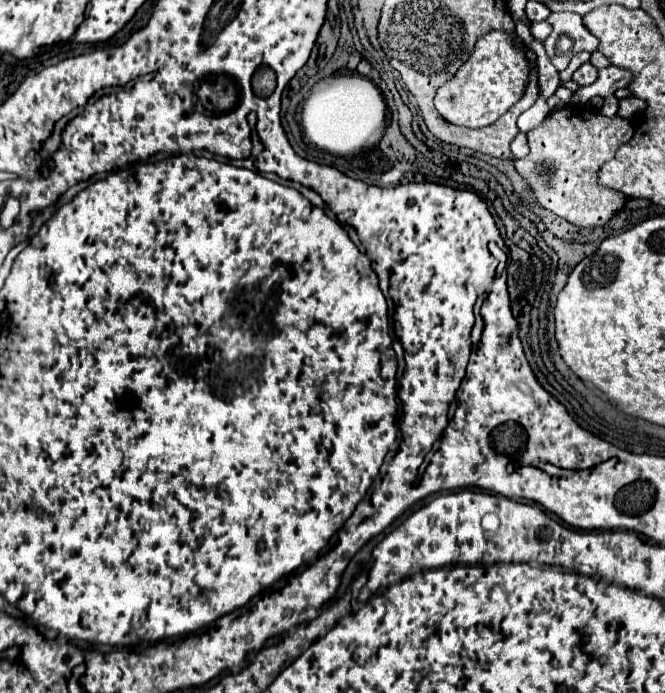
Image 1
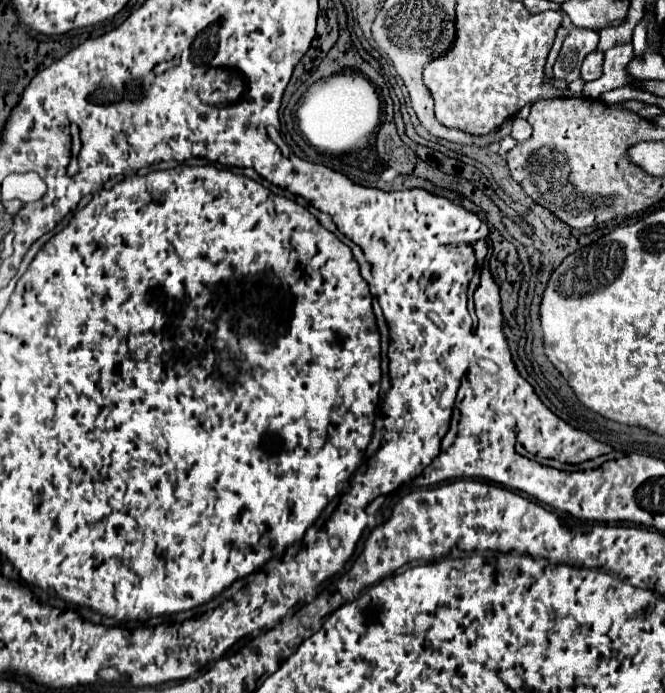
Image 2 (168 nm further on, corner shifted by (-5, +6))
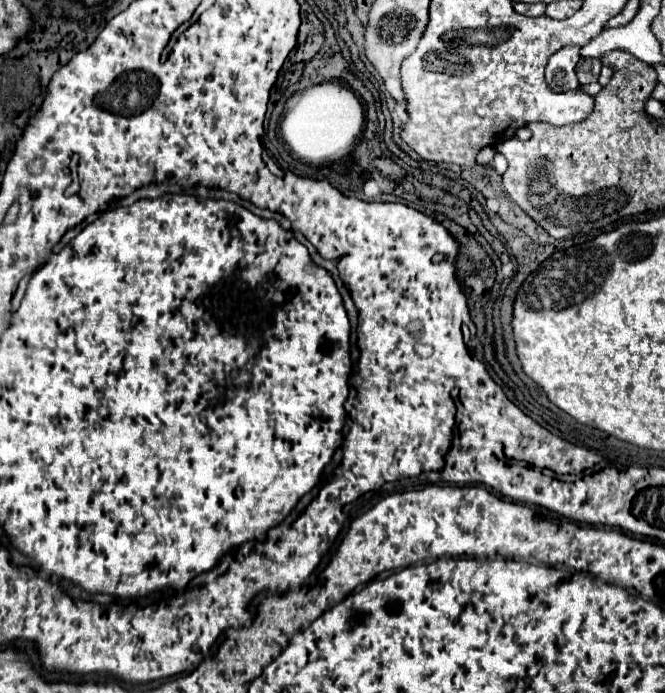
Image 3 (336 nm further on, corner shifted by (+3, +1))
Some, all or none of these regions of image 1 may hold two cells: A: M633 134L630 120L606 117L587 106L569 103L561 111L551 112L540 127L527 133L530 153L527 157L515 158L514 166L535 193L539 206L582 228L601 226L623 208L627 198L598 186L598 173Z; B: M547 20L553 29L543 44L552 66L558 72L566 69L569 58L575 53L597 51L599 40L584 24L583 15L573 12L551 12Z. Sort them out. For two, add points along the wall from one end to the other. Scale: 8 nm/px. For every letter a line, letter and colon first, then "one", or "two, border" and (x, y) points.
A: one
B: one

